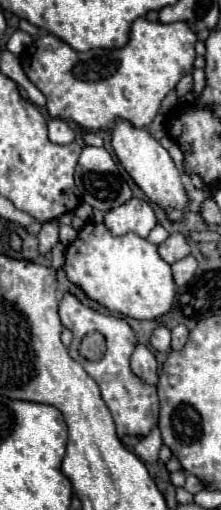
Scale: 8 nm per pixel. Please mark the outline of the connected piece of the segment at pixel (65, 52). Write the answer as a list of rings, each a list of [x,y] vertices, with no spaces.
[[[137,18],[131,24],[129,42],[117,50],[75,52],[57,36],[47,34],[35,42],[31,52],[21,56],[27,78],[47,98],[51,118],[73,120],[85,130],[107,130],[115,120],[127,120],[135,128],[153,122],[161,108],[161,100],[173,90],[179,78],[193,72],[195,32],[185,22],[161,24]]]

